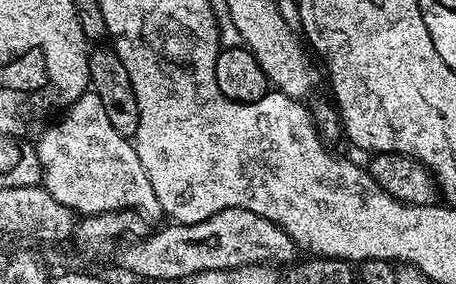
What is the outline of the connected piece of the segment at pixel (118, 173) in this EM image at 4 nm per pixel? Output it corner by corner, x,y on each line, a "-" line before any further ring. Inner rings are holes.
85,92
78,100
63,111
64,119
57,126
52,126
40,139
35,139
36,155
42,171
44,189
58,200
58,204
66,204
81,215
104,214
119,210
137,210
144,216
161,213
158,200
154,196
154,188
150,188
150,180
142,168
142,160
138,160
136,147
129,139
124,138
110,124
106,116
106,108
102,108
102,100
91,92

